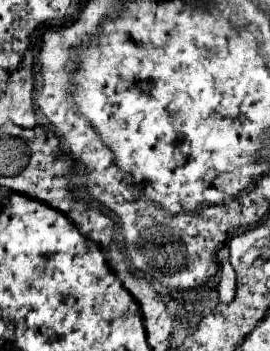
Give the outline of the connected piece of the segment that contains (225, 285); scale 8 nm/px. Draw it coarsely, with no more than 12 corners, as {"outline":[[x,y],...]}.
{"outline":[[227,246],[217,252],[221,280],[219,300],[229,304],[235,298],[235,272]]}

